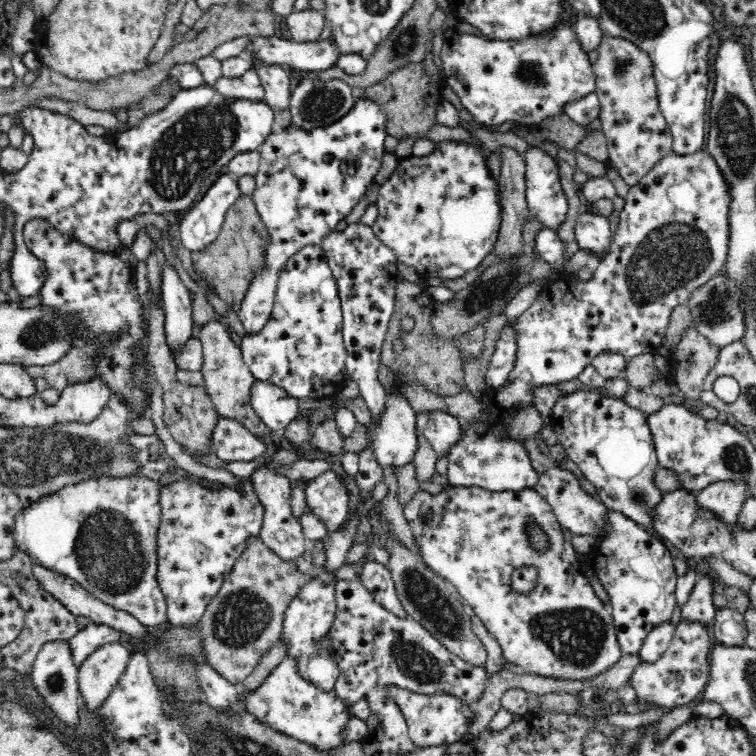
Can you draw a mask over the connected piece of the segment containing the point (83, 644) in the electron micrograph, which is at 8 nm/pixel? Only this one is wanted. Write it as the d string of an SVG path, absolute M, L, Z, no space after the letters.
M90 621L90 624L78 630L71 639L75 662L80 666L80 662L98 646L101 646L100 644L114 642L124 634L126 633L122 629L116 629L106 623Z

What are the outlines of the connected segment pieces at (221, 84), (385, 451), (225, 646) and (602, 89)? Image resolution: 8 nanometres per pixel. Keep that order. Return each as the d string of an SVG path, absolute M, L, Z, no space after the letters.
M254 66L236 78L228 79L223 76L214 85L226 96L249 98L250 100L263 100L265 98L265 88L261 81L261 75L257 71L257 67Z
M402 397L394 398L394 402L386 402L386 418L382 418L382 429L377 430L375 451L379 463L404 466L411 462L418 452L419 434L415 427L415 410L411 402L402 402Z
M256 538L252 544L247 544L232 562L222 586L201 617L204 649L208 653L211 666L232 684L240 685L254 670L260 658L282 638L286 628L286 611L308 582L310 577L302 574L296 567L296 558L282 558L260 538Z
M603 35L597 49L598 58L593 64L596 73L596 94L602 112L603 134L610 150L610 162L630 186L658 160L673 152L673 134L665 116L658 108L656 83L648 53L631 40L621 36Z

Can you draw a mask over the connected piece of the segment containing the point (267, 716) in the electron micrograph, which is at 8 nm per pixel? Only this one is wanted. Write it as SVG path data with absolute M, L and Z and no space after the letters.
M288 654L270 670L266 678L262 678L262 682L258 682L258 687L240 688L245 710L254 717L254 721L266 725L266 728L300 741L318 753L335 755L349 744L347 724L356 717L358 709L352 702L340 698L334 687L322 689L306 678L301 673L299 657Z

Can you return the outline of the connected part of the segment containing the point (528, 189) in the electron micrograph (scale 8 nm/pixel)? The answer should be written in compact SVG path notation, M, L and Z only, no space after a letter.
M534 148L526 153L526 165L528 166L525 174L525 200L529 216L543 227L557 232L568 218L568 200L562 190L556 162L549 152Z

